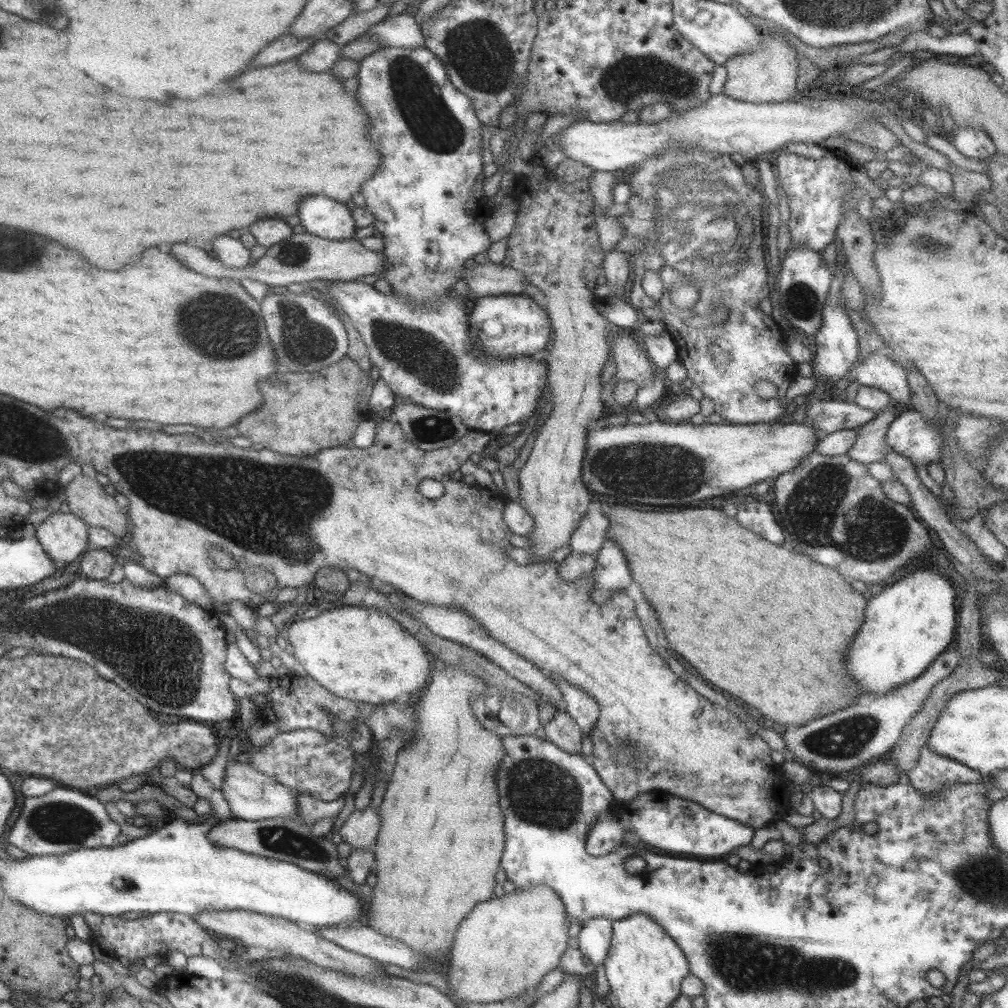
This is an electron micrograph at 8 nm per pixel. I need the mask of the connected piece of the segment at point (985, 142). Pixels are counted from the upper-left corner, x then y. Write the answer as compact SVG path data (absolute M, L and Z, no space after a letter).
M957 127L951 142L967 159L985 160L996 151L990 136L977 128Z

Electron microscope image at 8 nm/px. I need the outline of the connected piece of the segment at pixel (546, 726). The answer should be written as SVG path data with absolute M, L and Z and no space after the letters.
M563 710L555 712L551 720L543 724L543 730L547 741L552 742L565 752L581 754L582 730L577 723Z

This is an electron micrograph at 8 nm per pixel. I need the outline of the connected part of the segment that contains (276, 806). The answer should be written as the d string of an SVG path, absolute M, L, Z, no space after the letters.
M239 757L226 763L220 791L234 818L247 821L277 817L289 817L293 820L298 818L293 790L279 784L274 778L260 773L243 758Z

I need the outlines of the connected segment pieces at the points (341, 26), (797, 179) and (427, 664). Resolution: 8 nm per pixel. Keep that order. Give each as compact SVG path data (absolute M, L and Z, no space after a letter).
M381 4L377 7L347 16L343 22L336 24L324 33L324 38L335 44L344 45L364 34L370 26L377 24L389 15L391 4Z
M825 149L821 158L803 158L795 153L782 152L775 158L778 184L788 198L788 227L791 244L802 244L811 250L823 250L831 241L837 241L836 228L844 216L844 208L855 208L862 193L849 169L849 158L837 150Z
M332 601L313 618L293 621L287 628L287 642L293 647L294 658L315 682L329 688L339 698L351 699L372 705L390 703L399 694L412 697L422 691L432 671L432 657L395 619L377 607L343 605Z

